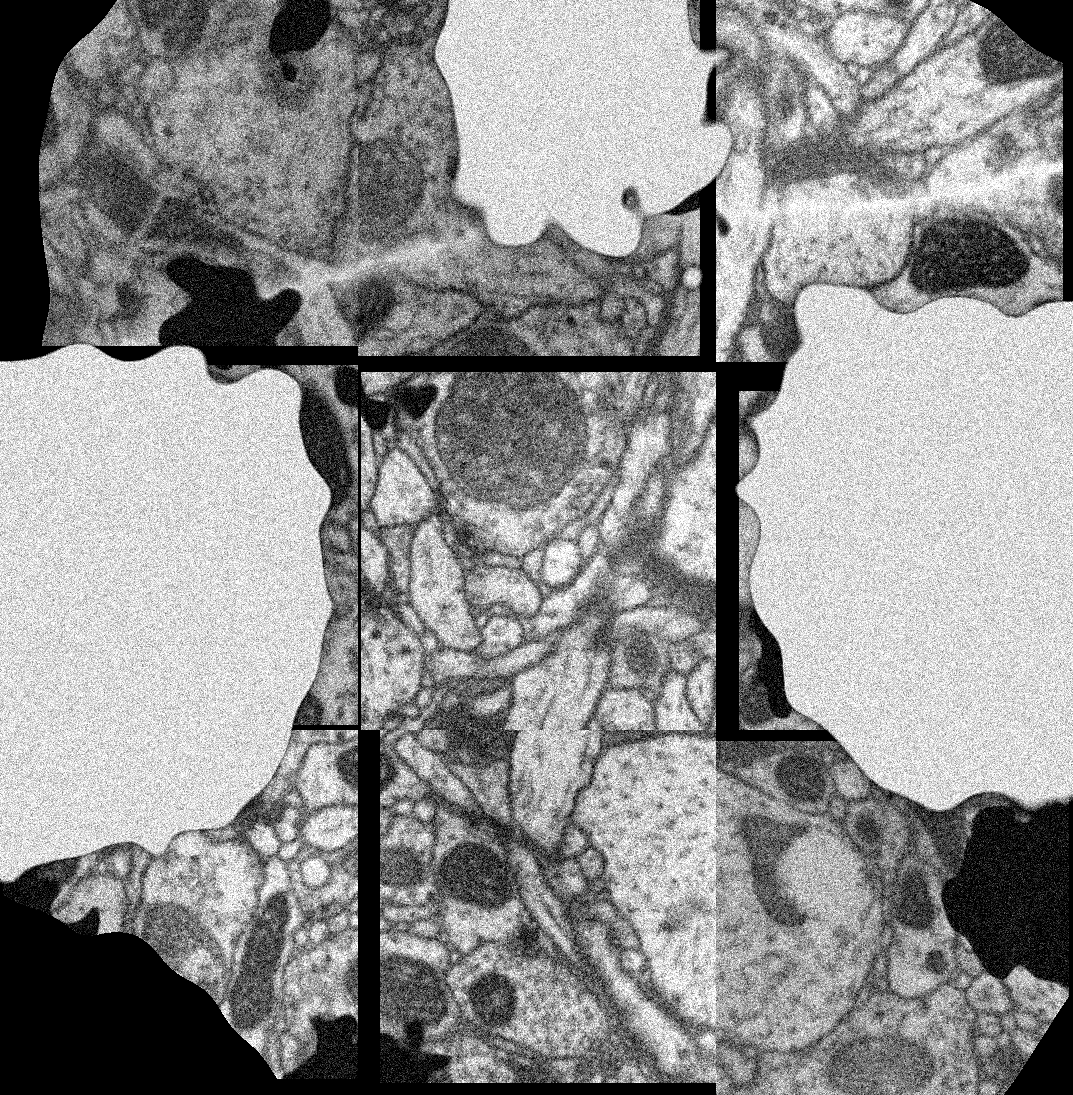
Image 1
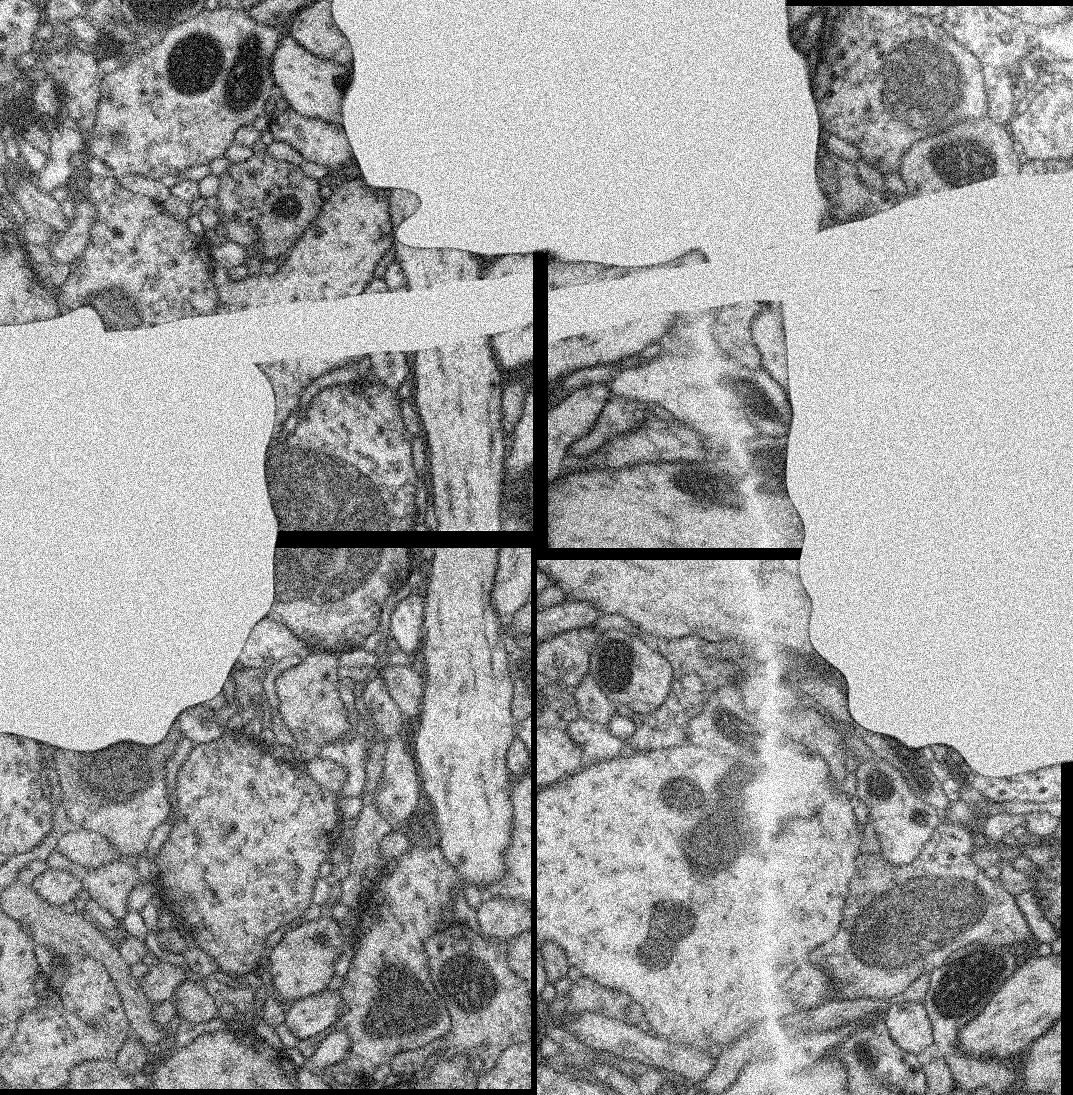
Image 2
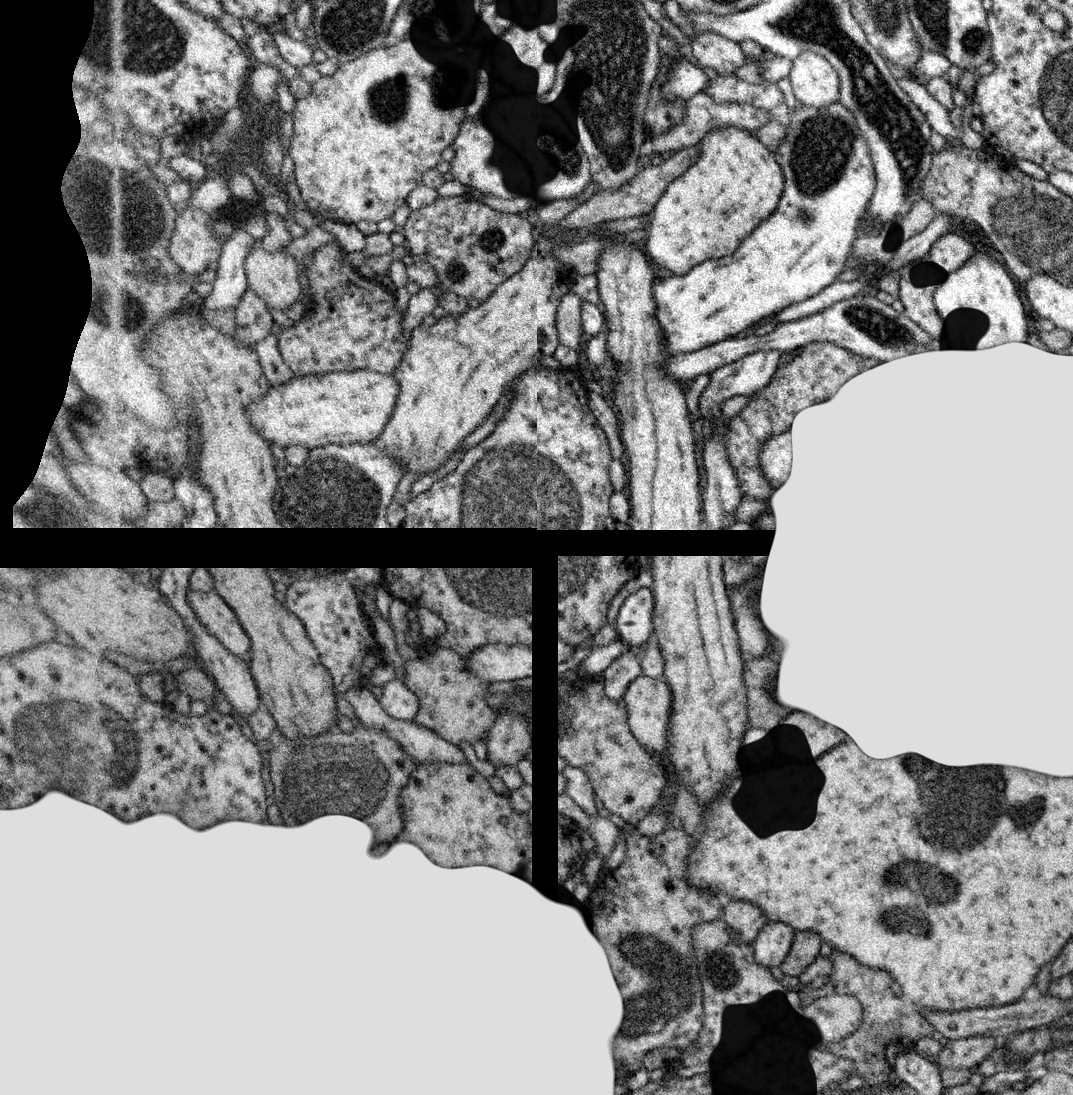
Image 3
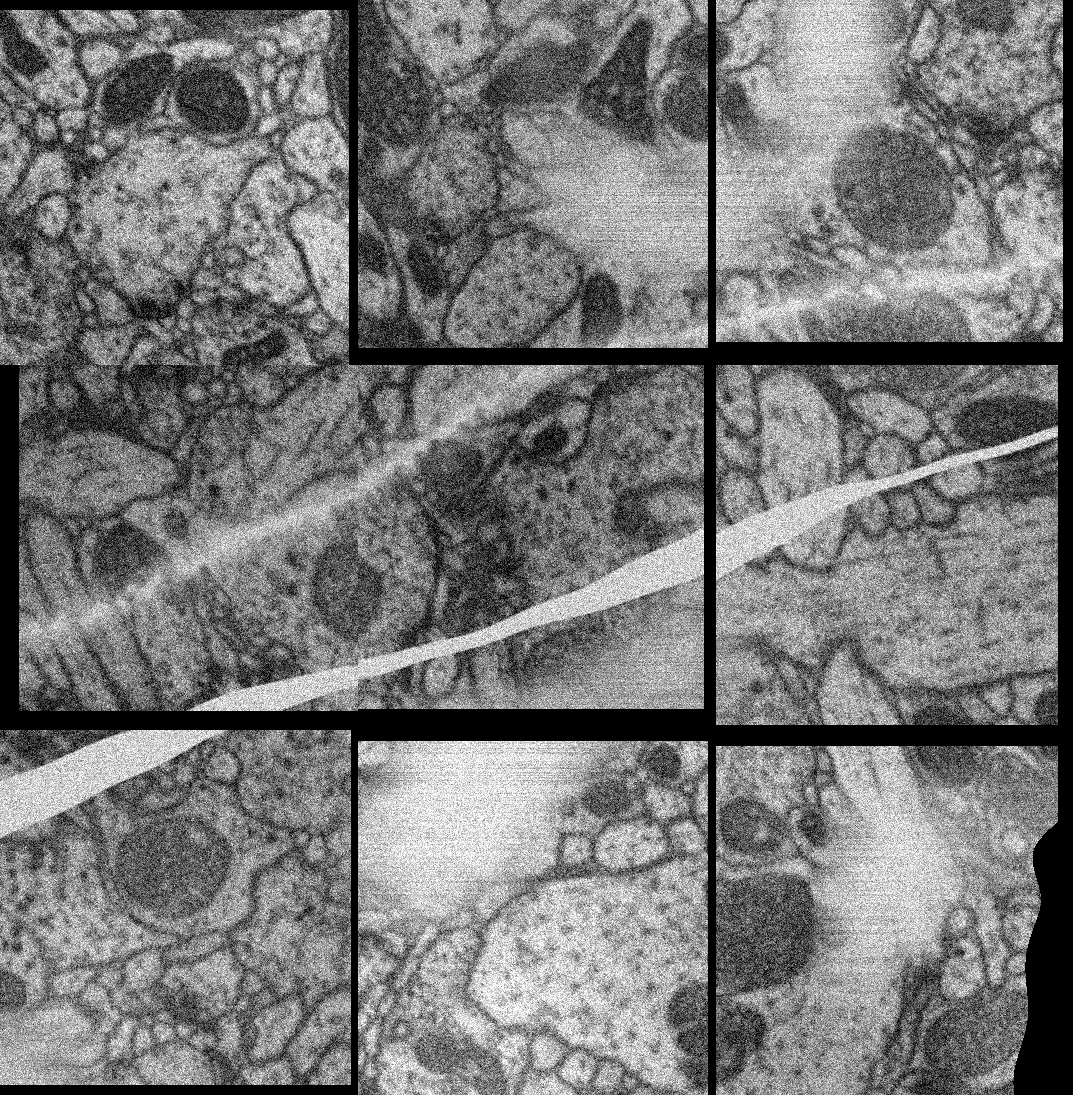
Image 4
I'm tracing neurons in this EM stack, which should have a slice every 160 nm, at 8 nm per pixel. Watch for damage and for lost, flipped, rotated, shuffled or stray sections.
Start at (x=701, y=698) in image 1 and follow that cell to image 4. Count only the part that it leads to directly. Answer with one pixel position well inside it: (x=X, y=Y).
(x=664, y=805)

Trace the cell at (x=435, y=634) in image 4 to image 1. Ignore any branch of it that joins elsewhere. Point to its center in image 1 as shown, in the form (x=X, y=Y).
(x=562, y=560)

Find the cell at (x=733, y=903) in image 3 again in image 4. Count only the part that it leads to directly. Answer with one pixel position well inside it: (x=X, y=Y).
(x=549, y=1051)

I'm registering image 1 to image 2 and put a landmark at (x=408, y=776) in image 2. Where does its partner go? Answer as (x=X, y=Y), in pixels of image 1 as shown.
(x=496, y=694)

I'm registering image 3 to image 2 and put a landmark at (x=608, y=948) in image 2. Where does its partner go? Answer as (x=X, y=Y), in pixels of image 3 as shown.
(x=862, y=910)

